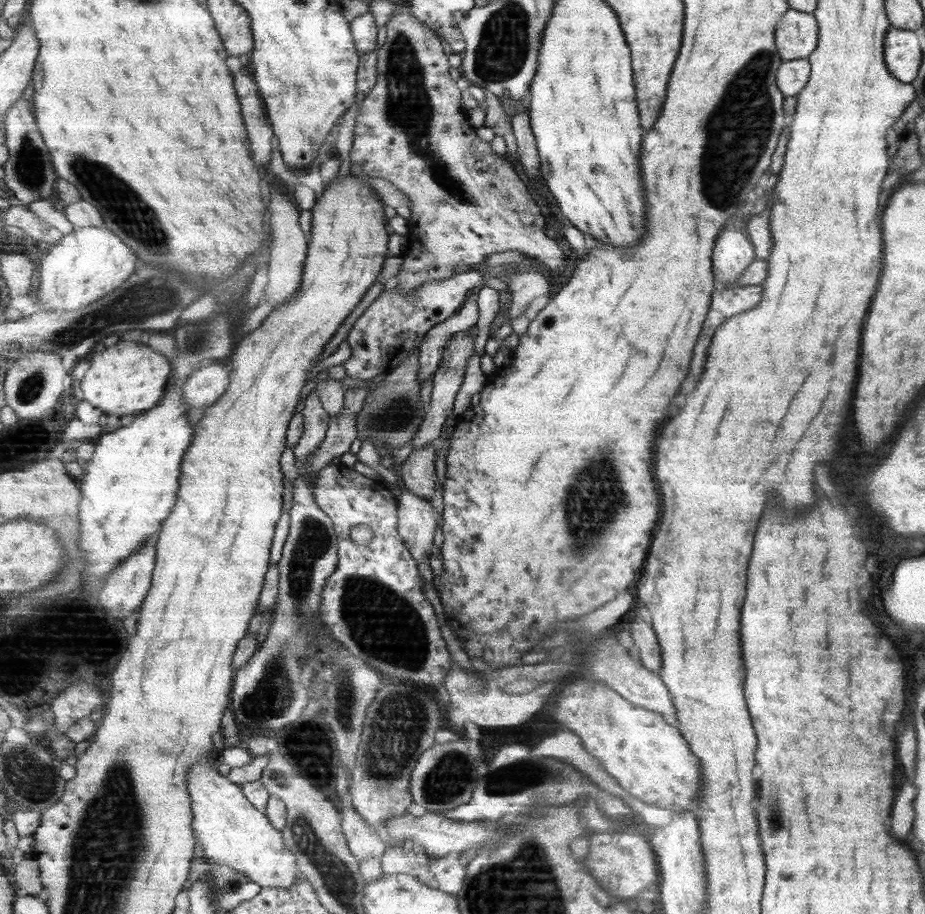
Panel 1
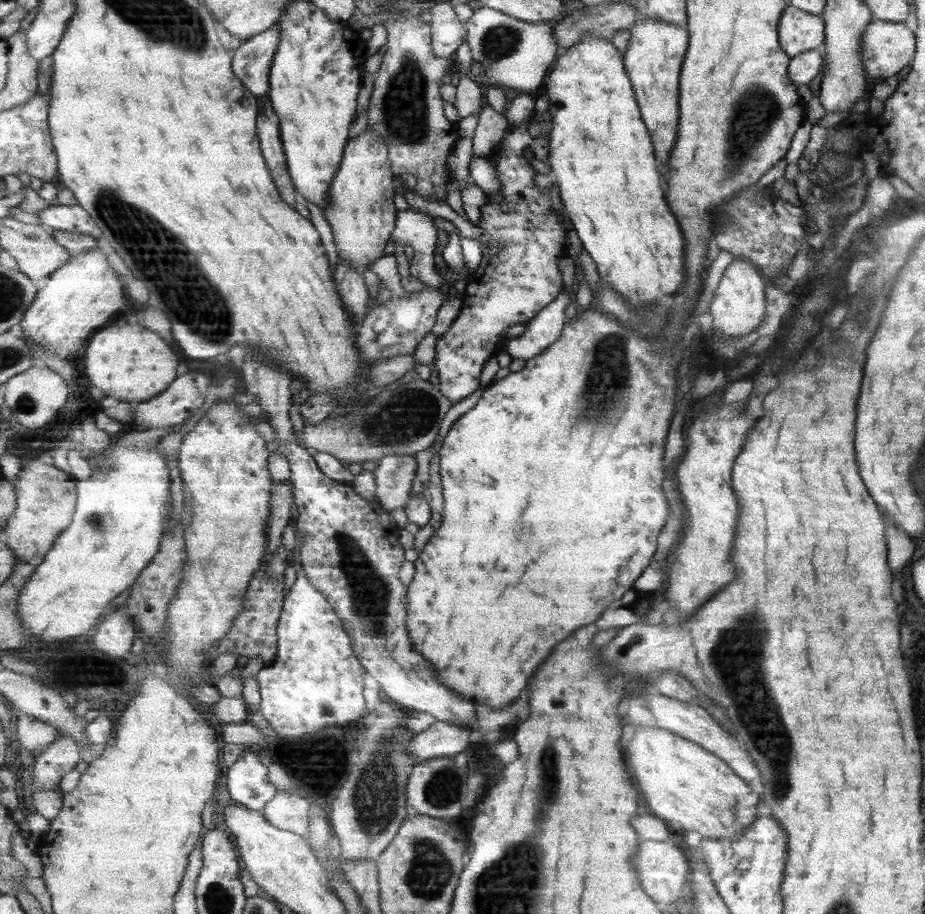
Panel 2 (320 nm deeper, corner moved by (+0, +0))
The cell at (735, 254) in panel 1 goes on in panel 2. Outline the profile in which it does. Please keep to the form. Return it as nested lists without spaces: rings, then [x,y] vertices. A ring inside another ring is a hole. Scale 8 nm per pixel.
[[[733,259],[725,267],[708,304],[712,316],[712,331],[716,330],[725,338],[731,338],[743,336],[755,330],[764,314],[764,281],[763,276],[751,262]]]

